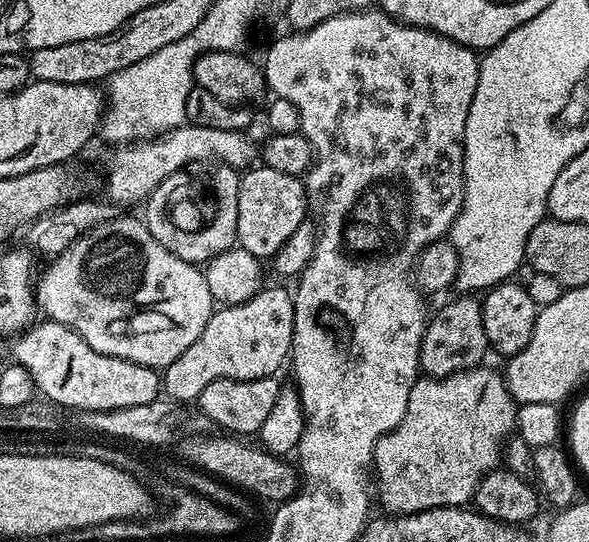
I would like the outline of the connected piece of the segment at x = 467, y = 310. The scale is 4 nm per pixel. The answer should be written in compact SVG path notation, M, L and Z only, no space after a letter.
M457 295L437 314L428 318L425 334L421 340L422 374L430 377L450 377L452 373L461 373L465 369L480 366L489 349L487 331L483 331L481 301L473 295Z

